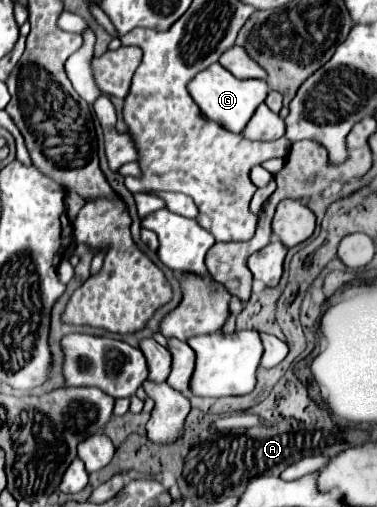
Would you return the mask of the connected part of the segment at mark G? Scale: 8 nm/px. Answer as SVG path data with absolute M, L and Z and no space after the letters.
M211 65L205 71L201 71L191 83L189 83L189 93L193 95L193 99L197 101L199 109L215 123L219 123L221 127L225 127L231 133L241 133L243 127L247 125L247 121L251 119L251 115L255 113L255 109L267 99L269 95L269 87L267 81L263 79L237 79L233 77L223 65Z

